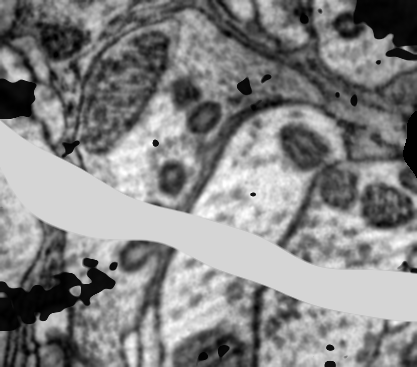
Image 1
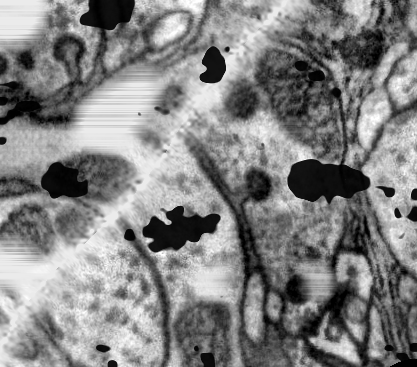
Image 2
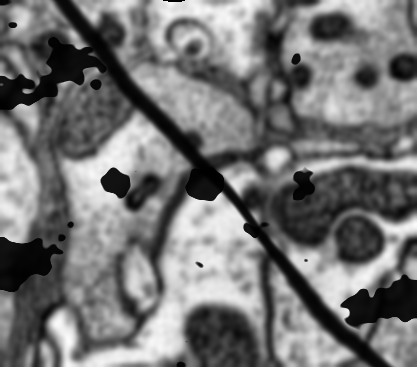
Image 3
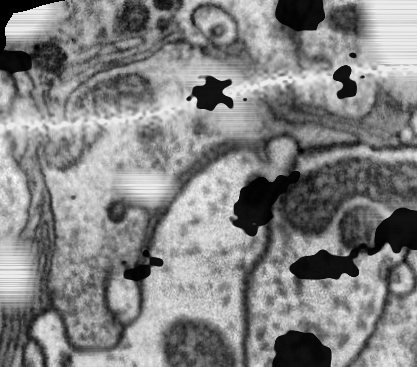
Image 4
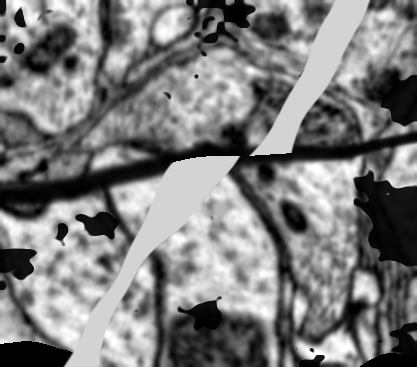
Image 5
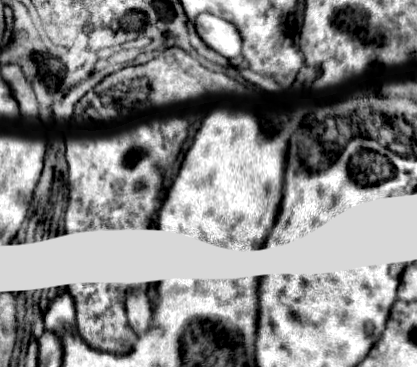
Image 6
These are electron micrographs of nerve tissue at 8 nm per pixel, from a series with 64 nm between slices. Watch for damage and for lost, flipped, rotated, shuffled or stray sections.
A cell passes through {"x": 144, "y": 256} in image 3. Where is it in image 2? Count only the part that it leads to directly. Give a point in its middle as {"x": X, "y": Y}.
{"x": 274, "y": 307}

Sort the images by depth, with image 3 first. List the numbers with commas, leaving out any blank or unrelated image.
3, 4, 6, 5, 1, 2

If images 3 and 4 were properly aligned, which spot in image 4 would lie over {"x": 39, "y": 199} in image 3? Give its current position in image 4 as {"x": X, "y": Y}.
{"x": 21, "y": 211}

